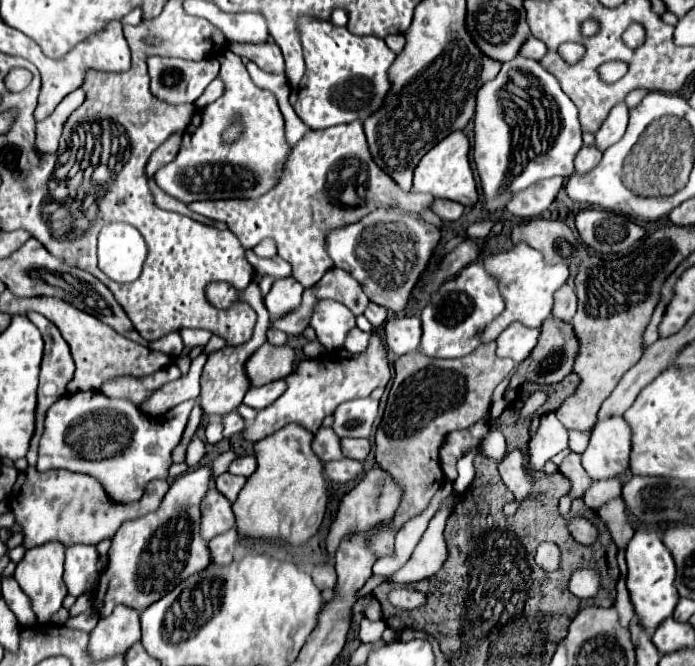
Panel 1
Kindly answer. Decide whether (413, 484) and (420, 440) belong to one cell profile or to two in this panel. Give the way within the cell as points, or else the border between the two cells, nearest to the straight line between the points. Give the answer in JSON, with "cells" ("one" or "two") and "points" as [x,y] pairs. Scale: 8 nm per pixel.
{"cells":"one","points":[[413,462]]}

